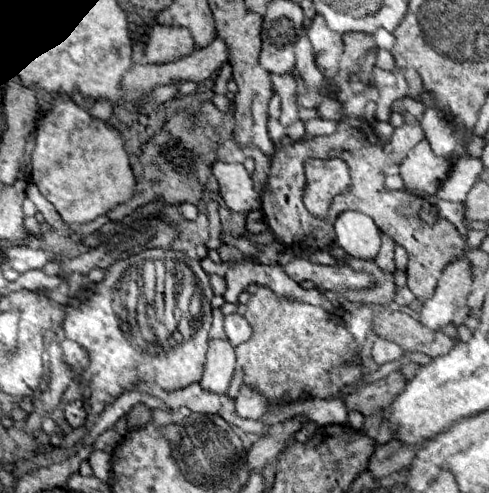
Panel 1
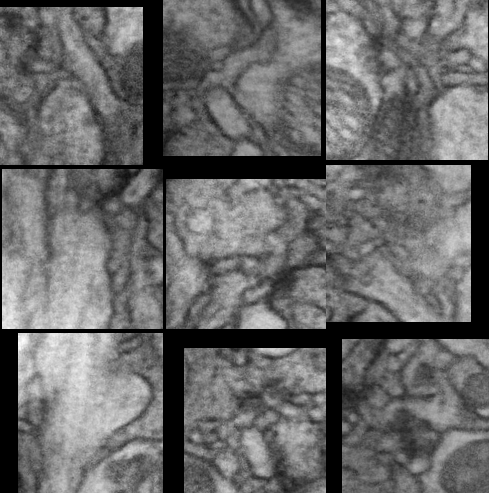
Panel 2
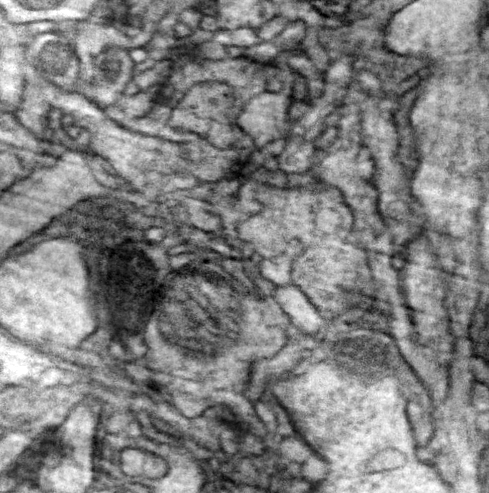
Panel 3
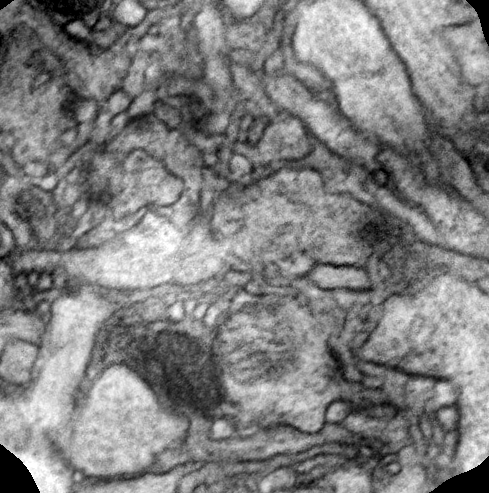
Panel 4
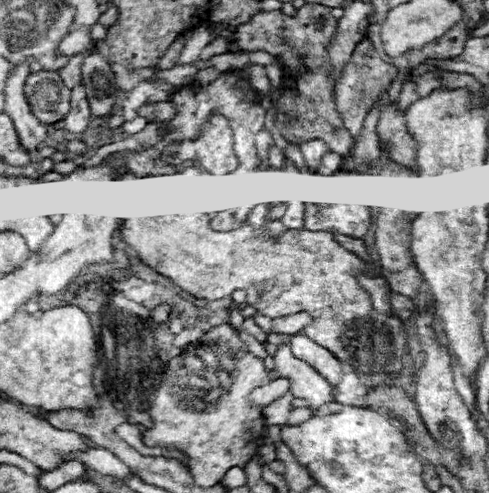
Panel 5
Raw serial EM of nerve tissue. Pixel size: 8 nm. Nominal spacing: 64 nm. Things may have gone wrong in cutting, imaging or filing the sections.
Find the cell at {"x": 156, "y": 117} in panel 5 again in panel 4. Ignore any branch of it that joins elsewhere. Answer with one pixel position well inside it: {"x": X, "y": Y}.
{"x": 78, "y": 185}

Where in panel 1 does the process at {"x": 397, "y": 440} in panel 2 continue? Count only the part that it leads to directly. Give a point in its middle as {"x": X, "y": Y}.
{"x": 380, "y": 78}

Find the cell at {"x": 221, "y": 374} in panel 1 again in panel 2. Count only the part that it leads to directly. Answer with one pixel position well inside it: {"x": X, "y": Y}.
{"x": 223, "y": 109}

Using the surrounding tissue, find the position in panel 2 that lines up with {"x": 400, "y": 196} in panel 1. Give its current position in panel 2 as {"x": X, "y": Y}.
{"x": 283, "y": 393}

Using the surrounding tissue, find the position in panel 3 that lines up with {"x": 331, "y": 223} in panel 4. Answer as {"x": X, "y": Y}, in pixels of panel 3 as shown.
{"x": 331, "y": 265}

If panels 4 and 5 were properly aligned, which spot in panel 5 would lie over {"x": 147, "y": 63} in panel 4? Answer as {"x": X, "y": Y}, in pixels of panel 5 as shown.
{"x": 275, "y": 25}

